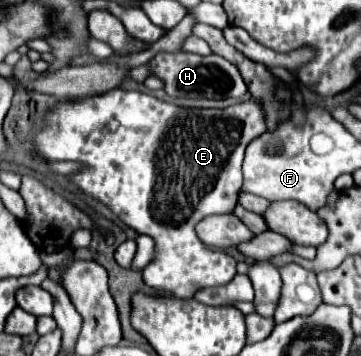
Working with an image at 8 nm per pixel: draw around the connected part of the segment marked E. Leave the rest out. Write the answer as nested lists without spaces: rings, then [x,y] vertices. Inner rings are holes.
[[[113,89],[79,101],[55,103],[41,117],[41,127],[31,141],[49,161],[83,163],[85,169],[67,179],[89,197],[107,205],[127,227],[155,241],[155,257],[141,271],[147,287],[171,293],[177,299],[191,299],[199,289],[227,285],[235,277],[235,259],[199,241],[195,225],[209,215],[233,213],[243,183],[241,163],[245,149],[265,131],[263,109],[253,99],[231,105],[229,109],[189,109],[161,101],[149,93]]]

